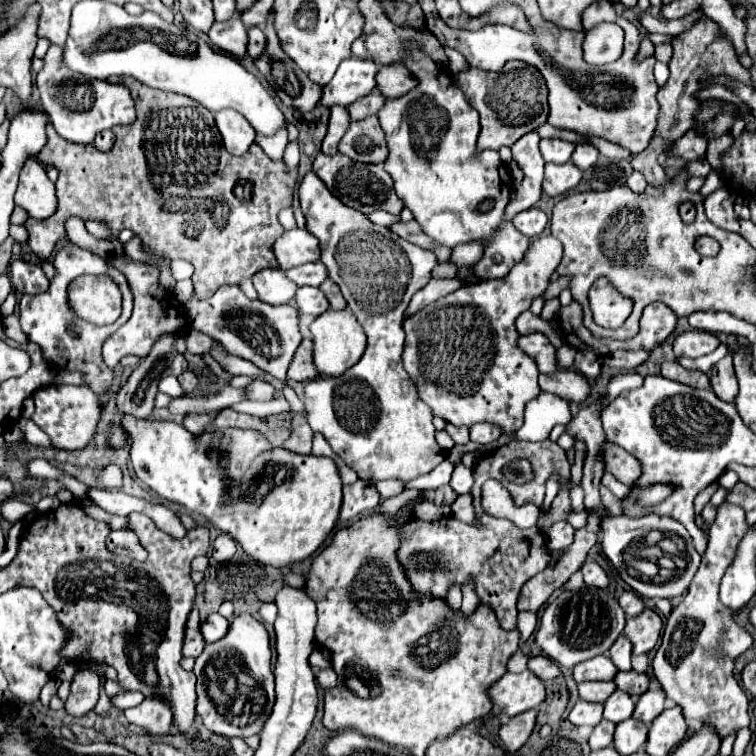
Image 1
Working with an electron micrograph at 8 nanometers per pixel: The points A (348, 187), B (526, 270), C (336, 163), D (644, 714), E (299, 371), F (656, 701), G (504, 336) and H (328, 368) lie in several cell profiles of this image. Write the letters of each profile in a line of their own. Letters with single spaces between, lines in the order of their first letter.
A C
B G
D F
E
H

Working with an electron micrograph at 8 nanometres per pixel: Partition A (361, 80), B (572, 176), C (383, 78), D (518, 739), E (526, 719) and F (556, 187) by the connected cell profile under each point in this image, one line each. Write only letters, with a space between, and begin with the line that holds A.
A
B F
C
D E

